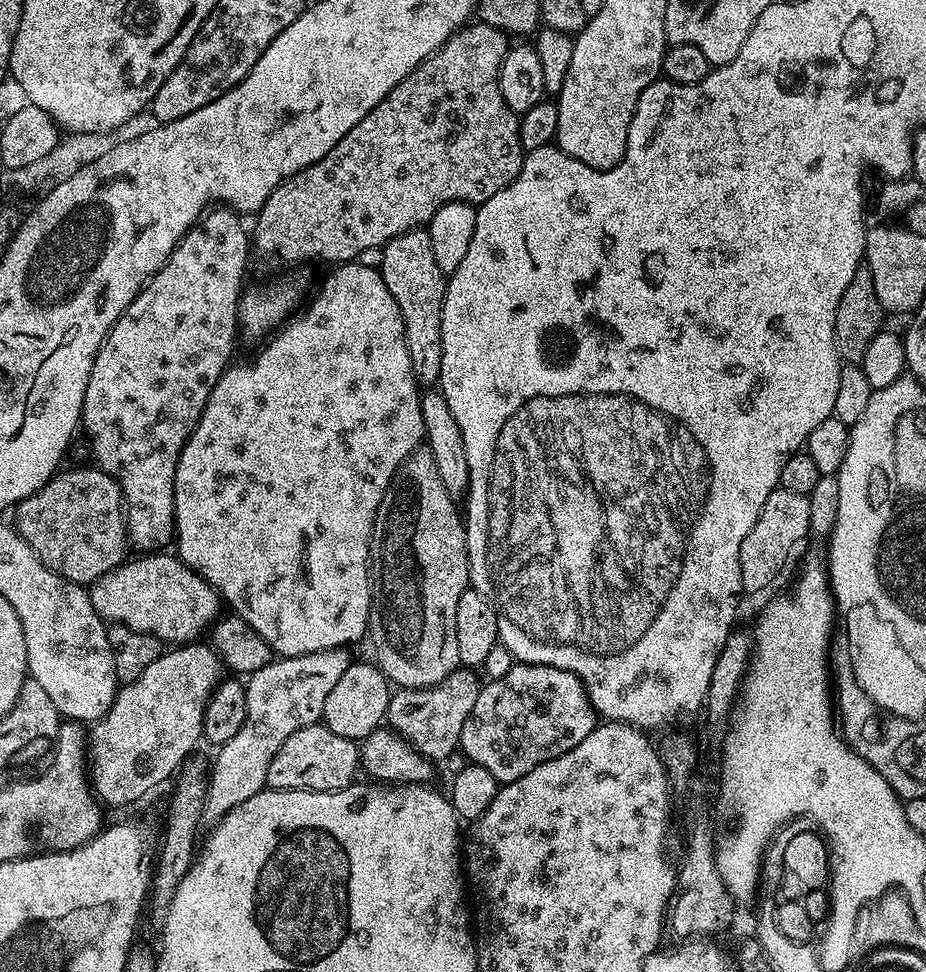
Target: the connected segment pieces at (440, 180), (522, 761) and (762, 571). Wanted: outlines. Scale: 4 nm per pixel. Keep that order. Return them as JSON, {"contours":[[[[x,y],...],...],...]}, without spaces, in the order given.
{"contours":[[[[483,22],[469,23],[459,32],[455,32],[433,56],[423,60],[411,74],[402,78],[402,82],[398,82],[398,86],[394,86],[394,90],[390,90],[390,94],[386,94],[386,98],[382,98],[382,102],[378,102],[378,106],[374,106],[374,110],[370,110],[370,114],[366,114],[366,118],[362,118],[362,122],[358,122],[358,126],[354,126],[354,130],[350,130],[350,134],[346,134],[346,138],[342,138],[342,142],[338,142],[338,146],[334,146],[330,154],[326,154],[326,158],[298,170],[298,174],[286,178],[273,190],[270,198],[266,198],[266,202],[254,216],[256,229],[251,229],[250,244],[255,255],[257,252],[262,259],[269,260],[272,264],[329,260],[329,265],[335,266],[341,262],[352,262],[363,257],[360,255],[371,248],[383,249],[385,244],[398,238],[398,234],[406,234],[415,228],[427,226],[436,211],[450,202],[466,202],[479,206],[494,198],[498,190],[510,186],[510,182],[514,182],[514,178],[518,178],[522,170],[526,151],[519,138],[521,117],[514,110],[510,110],[510,106],[506,106],[506,98],[502,98],[502,90],[498,90],[498,70],[502,66],[502,58],[506,58],[509,47],[509,37],[502,30]]],[[[516,662],[510,674],[502,674],[502,678],[497,680],[488,680],[481,687],[478,702],[474,702],[474,710],[470,710],[466,726],[462,726],[459,751],[465,752],[471,763],[486,766],[486,770],[490,770],[490,774],[494,774],[494,778],[505,785],[522,778],[522,774],[530,774],[534,766],[542,766],[542,762],[550,762],[578,746],[582,739],[593,732],[597,723],[595,708],[589,702],[584,681],[580,677],[572,671],[558,670],[554,666]]],[[[775,488],[766,498],[766,506],[762,506],[762,514],[758,514],[758,522],[754,522],[750,534],[742,538],[742,550],[740,551],[740,587],[745,593],[760,592],[768,588],[776,580],[776,575],[784,568],[788,555],[804,540],[804,535],[810,532],[810,502],[807,496],[794,494],[794,490]]]]}

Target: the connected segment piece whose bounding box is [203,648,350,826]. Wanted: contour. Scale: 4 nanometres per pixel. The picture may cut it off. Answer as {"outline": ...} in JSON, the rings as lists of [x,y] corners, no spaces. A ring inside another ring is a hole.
{"outline":[[[331,648],[314,654],[274,658],[262,666],[262,670],[247,677],[244,684],[246,722],[242,722],[242,730],[238,730],[230,742],[215,749],[216,761],[211,761],[210,764],[208,789],[204,799],[205,825],[215,825],[226,813],[234,810],[234,806],[265,791],[270,758],[278,754],[282,742],[286,742],[294,730],[302,730],[302,726],[321,723],[326,697],[330,690],[334,690],[338,678],[342,678],[348,669],[350,657],[347,654],[343,648]]]}

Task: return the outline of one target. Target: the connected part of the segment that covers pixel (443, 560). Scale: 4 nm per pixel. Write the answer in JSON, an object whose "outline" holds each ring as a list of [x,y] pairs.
{"outline":[[[421,446],[407,456],[402,466],[394,474],[382,502],[378,506],[378,514],[374,518],[372,531],[372,551],[370,553],[370,575],[372,577],[372,609],[368,619],[367,639],[372,639],[372,648],[376,651],[374,663],[396,688],[432,688],[442,682],[451,672],[461,667],[458,658],[458,638],[454,634],[454,614],[458,610],[458,598],[470,586],[468,579],[468,547],[464,533],[464,516],[458,509],[457,501],[446,494],[446,486],[442,486],[442,477],[438,474],[438,466],[434,466],[434,458],[428,453],[427,447]]]}

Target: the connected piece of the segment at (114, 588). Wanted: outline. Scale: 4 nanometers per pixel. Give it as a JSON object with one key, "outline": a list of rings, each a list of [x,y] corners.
{"outline":[[[147,553],[135,558],[136,560],[127,559],[114,571],[107,572],[89,589],[95,612],[107,623],[126,625],[128,629],[158,637],[166,644],[179,646],[199,639],[199,635],[203,631],[205,633],[221,613],[222,601],[219,592],[210,587],[200,575],[186,567],[173,553]]]}

